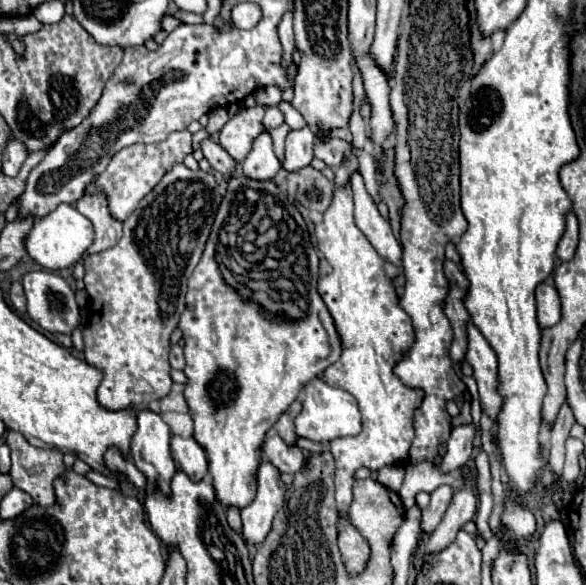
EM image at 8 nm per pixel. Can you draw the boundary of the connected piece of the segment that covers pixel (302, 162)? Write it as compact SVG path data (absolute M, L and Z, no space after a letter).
M309 128L291 130L285 142L285 160L281 162L281 168L295 172L309 166L313 160L313 142L315 134Z

